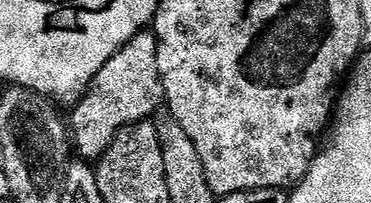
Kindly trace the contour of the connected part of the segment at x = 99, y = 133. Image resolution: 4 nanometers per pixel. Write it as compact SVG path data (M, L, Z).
M141 30L134 38L130 38L111 56L110 59L94 74L94 78L88 83L83 96L76 101L71 109L70 116L70 144L81 161L95 162L100 155L108 149L112 139L124 128L130 128L139 124L141 120L155 117L161 111L165 103L164 87L158 74L158 46L156 45L156 33L151 30Z

